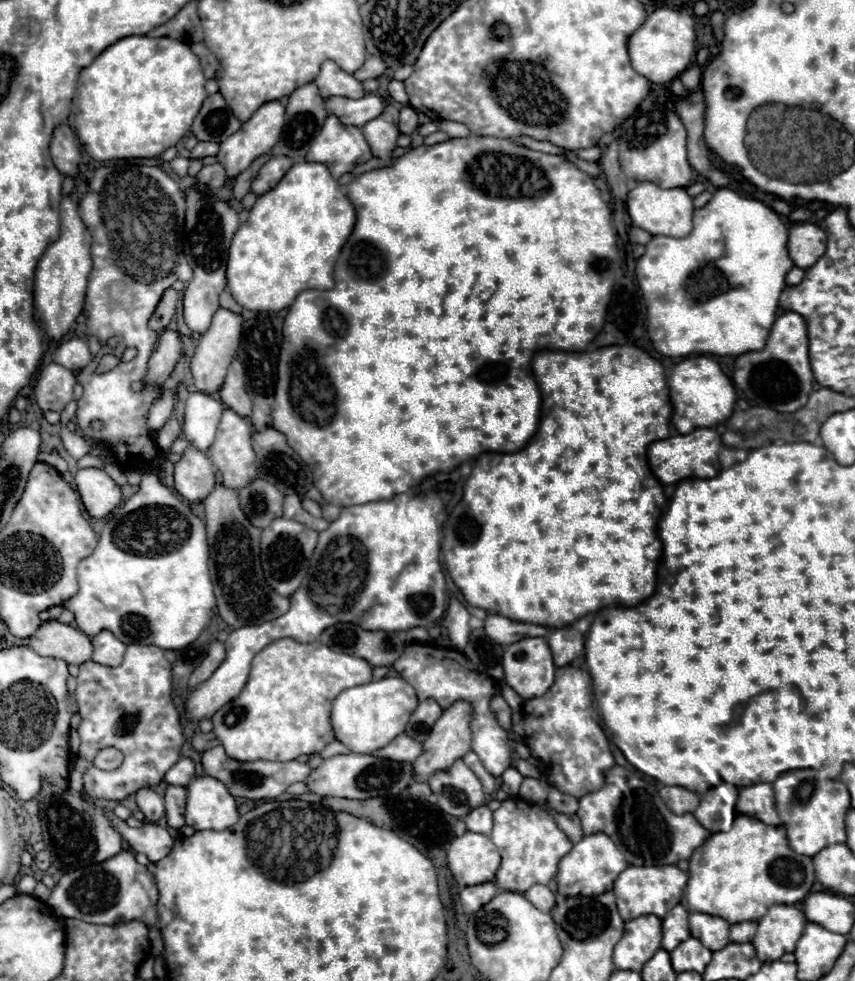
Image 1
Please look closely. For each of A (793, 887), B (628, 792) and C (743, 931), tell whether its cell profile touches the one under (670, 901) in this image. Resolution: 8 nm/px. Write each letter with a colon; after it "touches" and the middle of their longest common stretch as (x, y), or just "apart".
A: touches (685, 887)
B: touches (652, 865)
C: apart

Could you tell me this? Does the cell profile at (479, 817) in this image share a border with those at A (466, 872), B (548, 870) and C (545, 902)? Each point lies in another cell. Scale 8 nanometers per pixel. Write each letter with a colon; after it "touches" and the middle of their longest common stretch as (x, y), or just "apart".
A: touches (478, 832)
B: touches (492, 824)
C: apart

